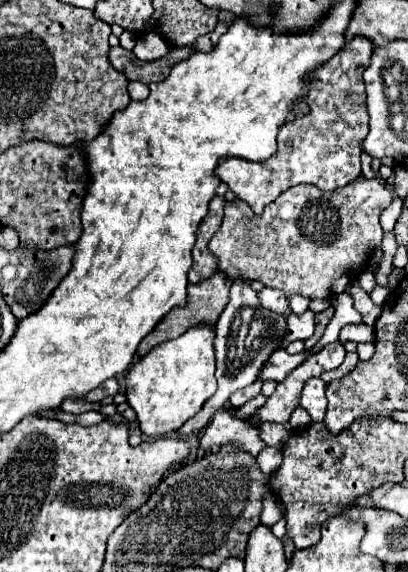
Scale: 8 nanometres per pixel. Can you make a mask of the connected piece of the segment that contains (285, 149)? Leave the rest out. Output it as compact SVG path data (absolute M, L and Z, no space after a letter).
M355 36L353 48L345 44L331 60L317 66L307 74L303 96L299 102L309 106L309 114L295 116L281 126L277 136L277 152L263 160L251 162L245 158L227 158L217 166L221 182L229 184L243 202L251 206L255 214L261 214L281 192L297 184L315 184L321 190L335 190L361 176L361 140L367 134L367 110L365 110L365 86L363 70L369 66L373 42Z

